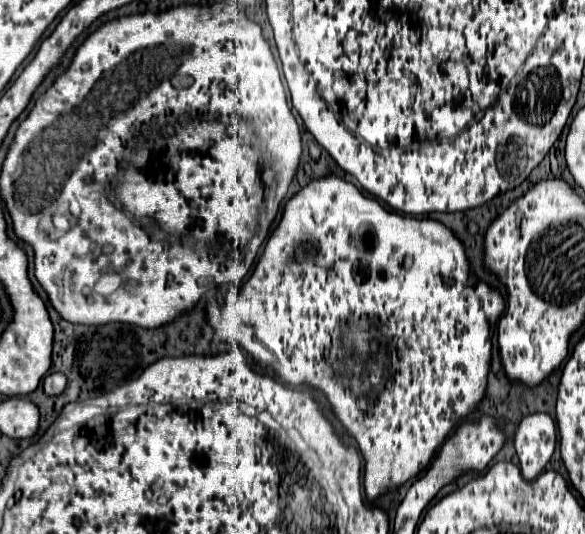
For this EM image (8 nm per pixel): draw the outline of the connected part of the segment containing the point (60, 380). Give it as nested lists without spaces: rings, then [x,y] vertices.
[[[50,373],[44,377],[44,393],[50,397],[58,397],[66,389],[66,377],[62,373]]]

